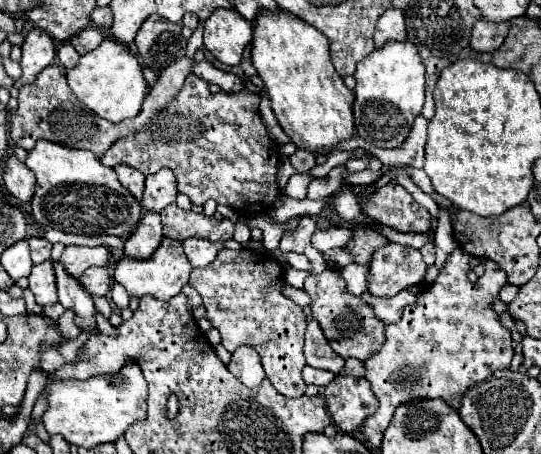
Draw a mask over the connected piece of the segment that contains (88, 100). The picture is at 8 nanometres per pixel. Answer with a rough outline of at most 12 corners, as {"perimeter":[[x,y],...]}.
{"perimeter":[[103,40],[65,70],[73,94],[115,124],[147,96],[137,56]]}

